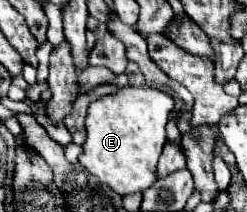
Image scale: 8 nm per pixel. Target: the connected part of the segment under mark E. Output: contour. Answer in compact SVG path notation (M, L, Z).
M122 87L118 93L92 101L86 115L86 141L80 163L118 195L144 191L156 181L156 163L166 143L164 127L172 107L174 99L154 87Z

